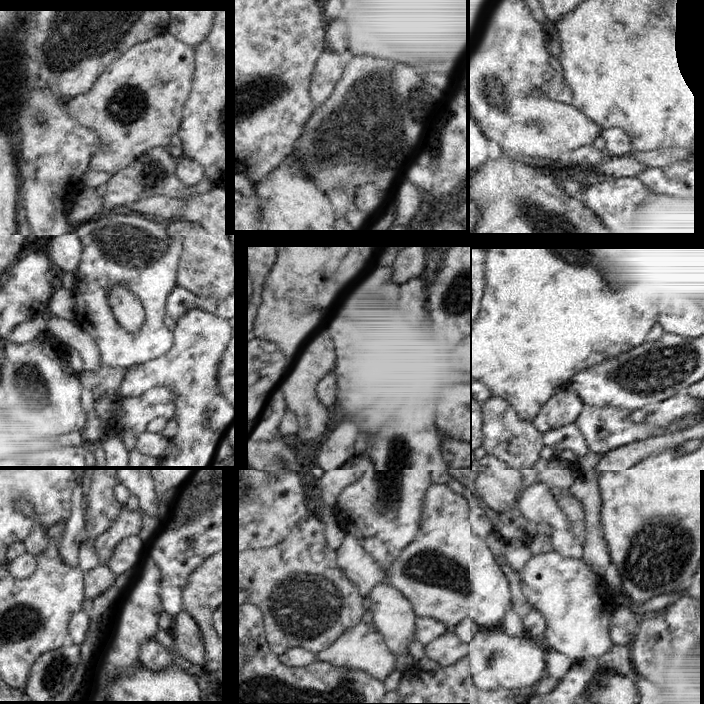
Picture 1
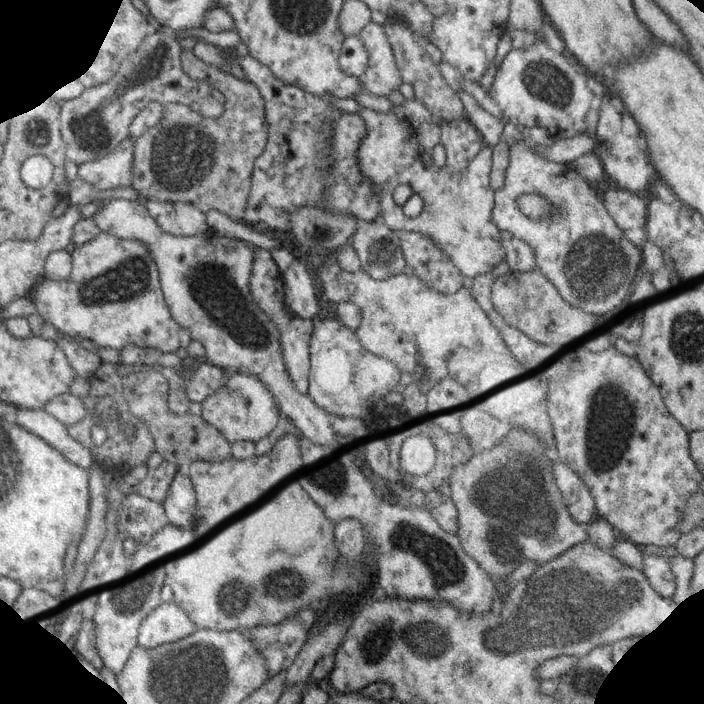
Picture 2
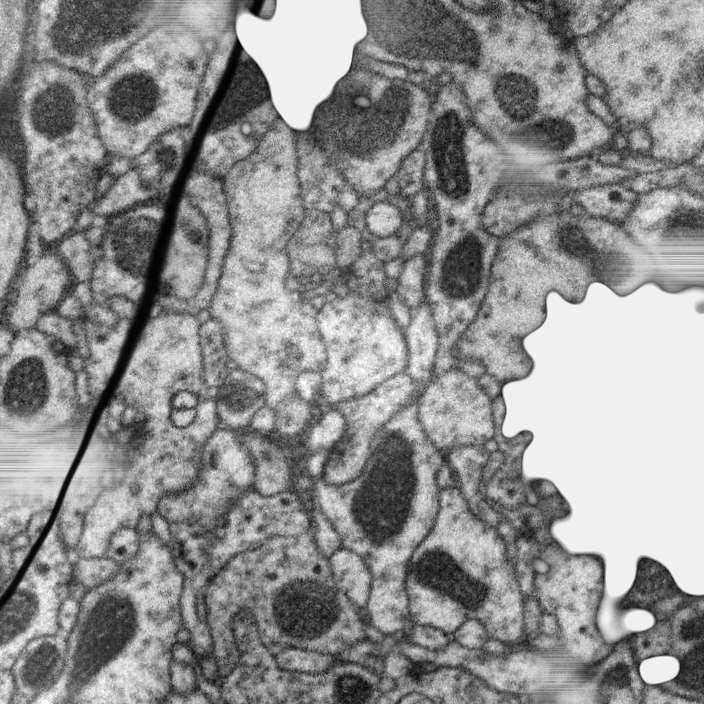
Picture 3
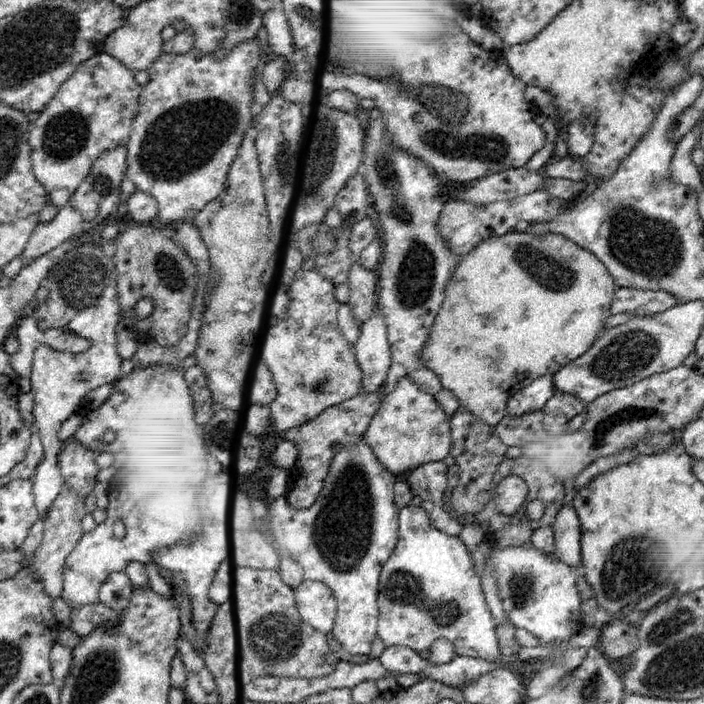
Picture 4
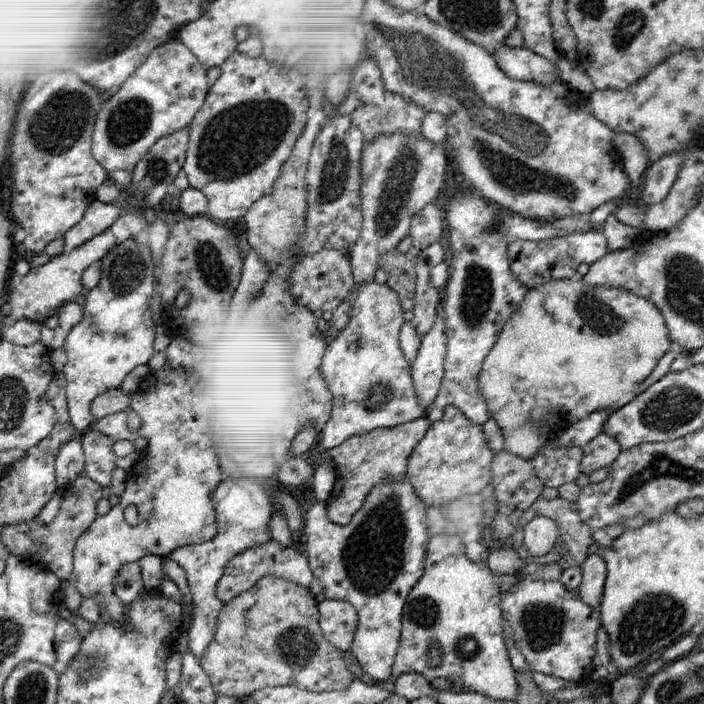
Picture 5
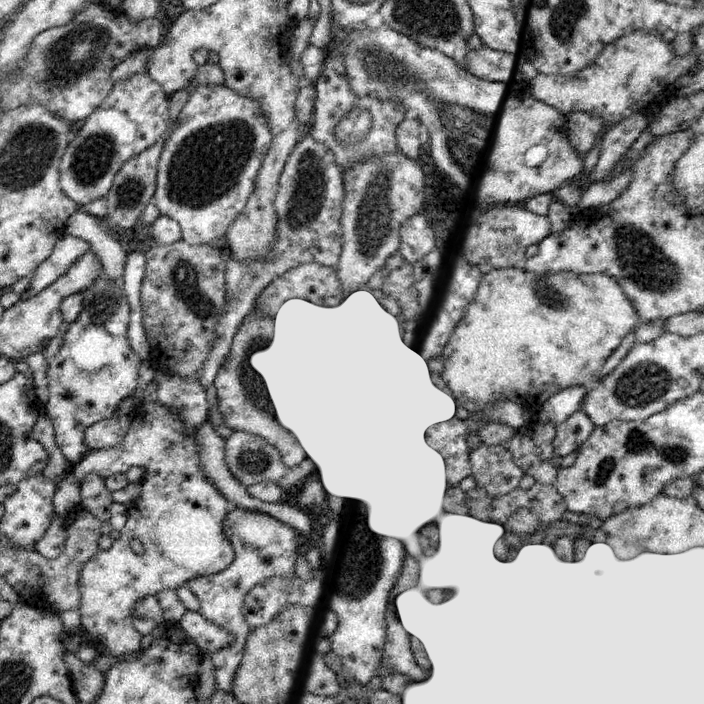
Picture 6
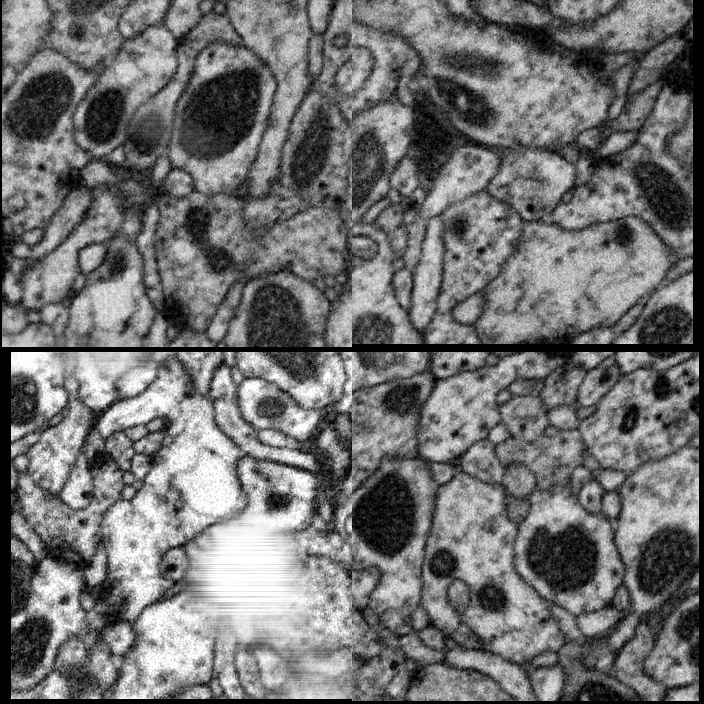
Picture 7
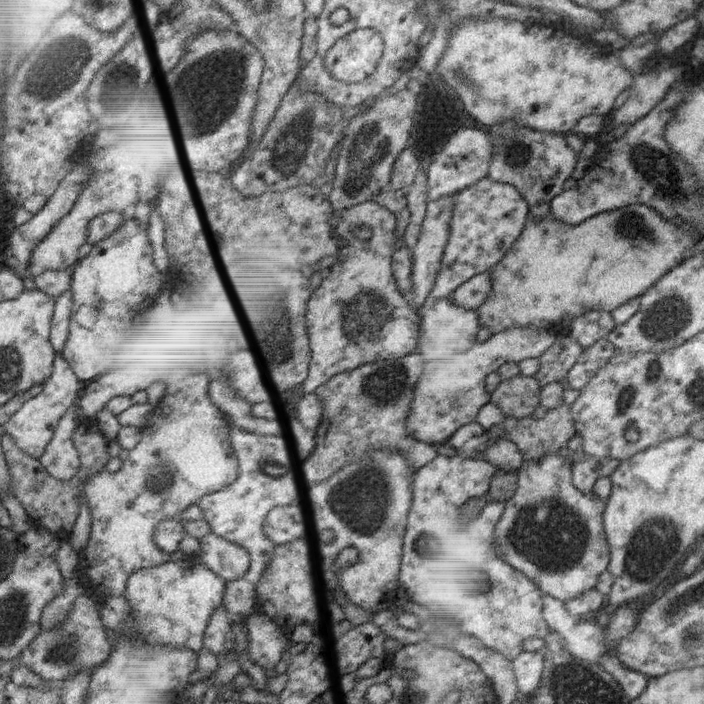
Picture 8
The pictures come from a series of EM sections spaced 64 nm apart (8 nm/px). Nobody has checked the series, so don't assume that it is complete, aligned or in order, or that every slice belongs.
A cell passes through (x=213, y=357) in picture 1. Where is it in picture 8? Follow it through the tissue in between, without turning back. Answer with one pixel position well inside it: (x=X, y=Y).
(x=186, y=456)

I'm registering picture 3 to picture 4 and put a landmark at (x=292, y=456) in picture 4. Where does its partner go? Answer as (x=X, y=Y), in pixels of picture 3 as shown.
(x=336, y=429)

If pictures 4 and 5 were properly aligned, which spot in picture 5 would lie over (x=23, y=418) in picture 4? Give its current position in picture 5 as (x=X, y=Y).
(x=54, y=395)

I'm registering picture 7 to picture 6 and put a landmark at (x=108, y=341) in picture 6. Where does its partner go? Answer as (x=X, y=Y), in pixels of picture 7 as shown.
(x=125, y=291)

